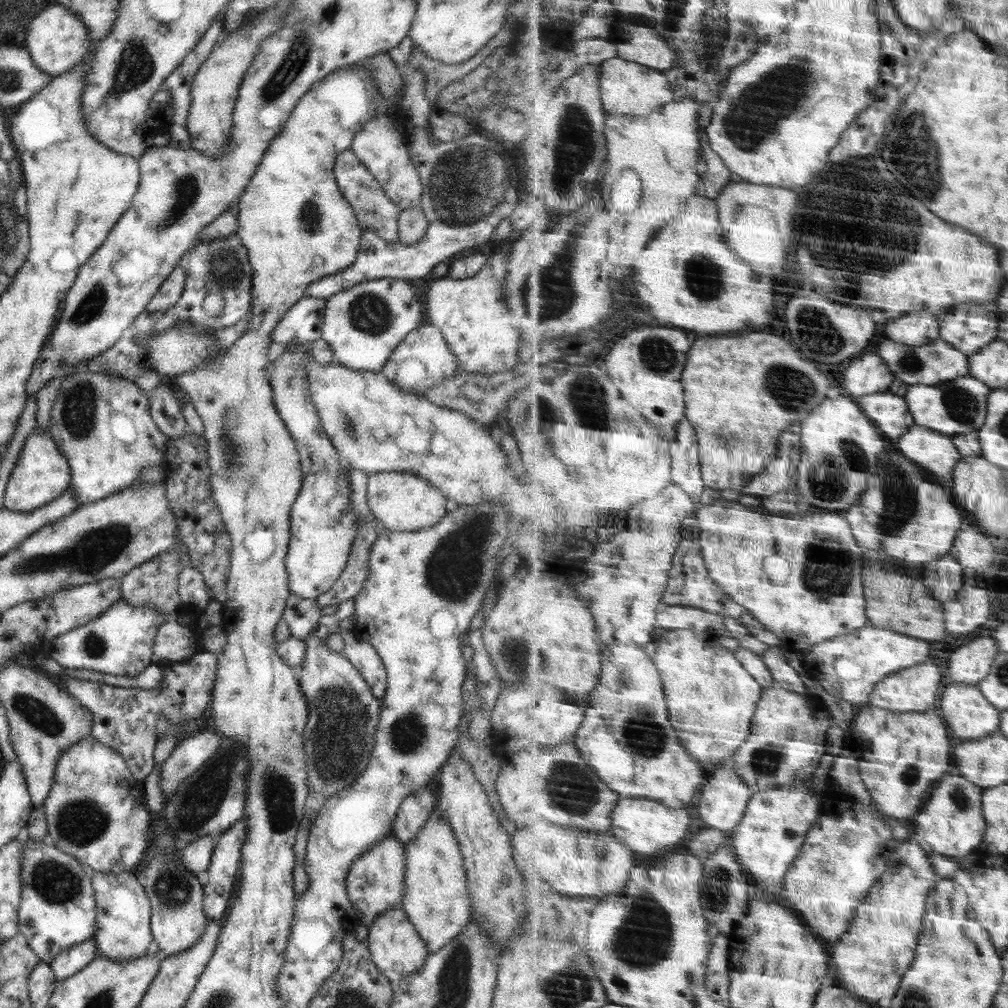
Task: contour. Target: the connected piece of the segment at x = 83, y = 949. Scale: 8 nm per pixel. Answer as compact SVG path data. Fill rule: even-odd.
M88 939L64 949L51 960L49 965L56 980L62 982L74 976L76 972L80 972L82 968L86 968L86 965L90 964L96 956L98 952L95 941Z

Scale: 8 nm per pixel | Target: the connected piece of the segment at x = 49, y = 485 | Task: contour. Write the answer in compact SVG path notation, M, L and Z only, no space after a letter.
M37 429L25 440L17 463L10 473L4 496L4 508L14 512L29 512L44 507L69 488L71 470L50 433Z

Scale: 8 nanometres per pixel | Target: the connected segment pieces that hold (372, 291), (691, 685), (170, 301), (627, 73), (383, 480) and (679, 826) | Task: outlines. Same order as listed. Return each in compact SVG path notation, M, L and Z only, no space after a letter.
M379 278L330 295L323 312L321 338L332 349L335 362L354 370L380 372L396 345L400 344L410 331L425 324L425 307L422 307L422 302L410 287L410 284L402 279Z
M672 630L657 638L660 648L652 660L662 674L670 722L680 732L692 758L706 766L723 765L736 756L752 734L755 714L766 687L744 668L732 650L718 642L718 634L706 638L706 634L692 634L696 631Z
M178 265L164 279L158 292L150 299L145 312L166 312L170 310L180 298L185 286L185 270Z
M620 56L604 62L601 69L603 103L609 114L647 115L675 101L672 82L665 71Z
M377 472L369 475L367 486L369 510L384 528L394 532L412 532L432 527L446 516L451 506L440 490L410 472Z
M646 797L621 798L613 815L610 832L638 854L670 854L690 832L688 810L674 808Z

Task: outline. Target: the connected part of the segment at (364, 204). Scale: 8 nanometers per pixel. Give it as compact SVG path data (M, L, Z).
M351 149L336 156L333 175L343 197L350 203L360 228L373 230L386 242L398 242L398 221L401 208L386 196L380 183Z

